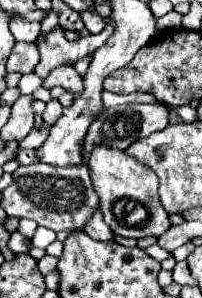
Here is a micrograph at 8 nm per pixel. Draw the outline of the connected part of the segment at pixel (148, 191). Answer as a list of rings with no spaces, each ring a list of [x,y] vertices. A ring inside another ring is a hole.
[[[99,145],[99,147],[93,149],[93,153],[91,153],[89,161],[87,161],[87,167],[91,169],[91,179],[93,179],[93,185],[97,189],[99,199],[101,199],[101,213],[105,215],[105,223],[117,235],[121,235],[121,237],[133,237],[133,239],[141,239],[141,237],[149,237],[149,235],[161,237],[171,227],[169,213],[163,209],[159,193],[157,193],[157,175],[149,167],[145,167],[137,159],[125,155],[123,151],[109,149],[109,147],[103,147],[103,145]],[[119,201],[125,201],[123,213],[115,215],[115,205]],[[137,205],[145,207],[147,219],[145,221],[127,221],[129,213]]]

